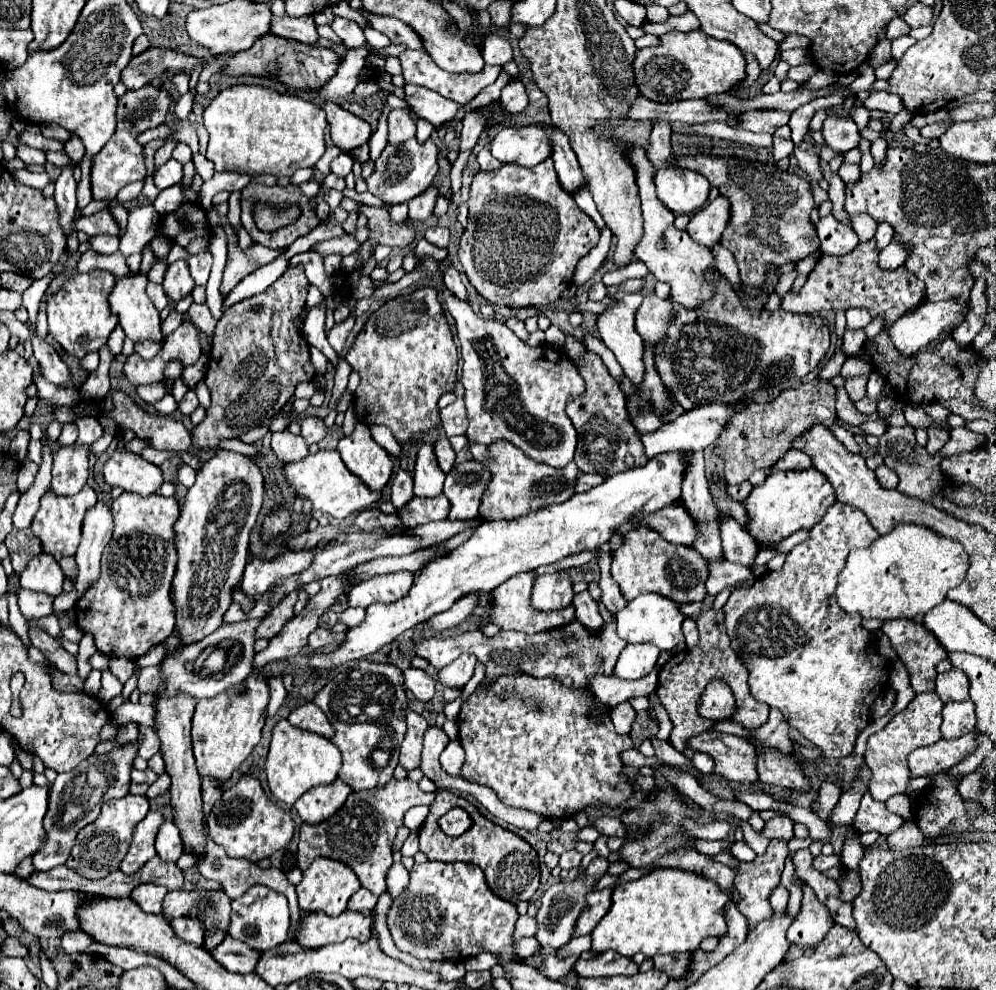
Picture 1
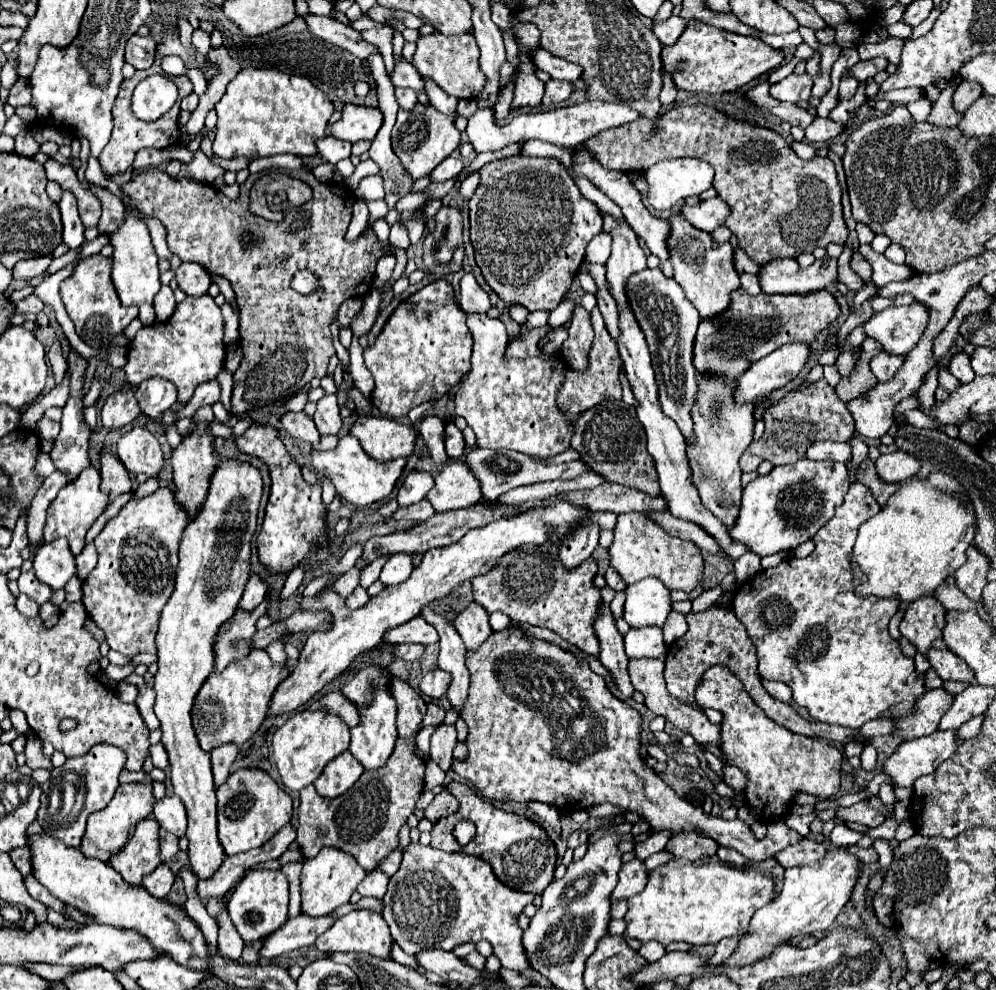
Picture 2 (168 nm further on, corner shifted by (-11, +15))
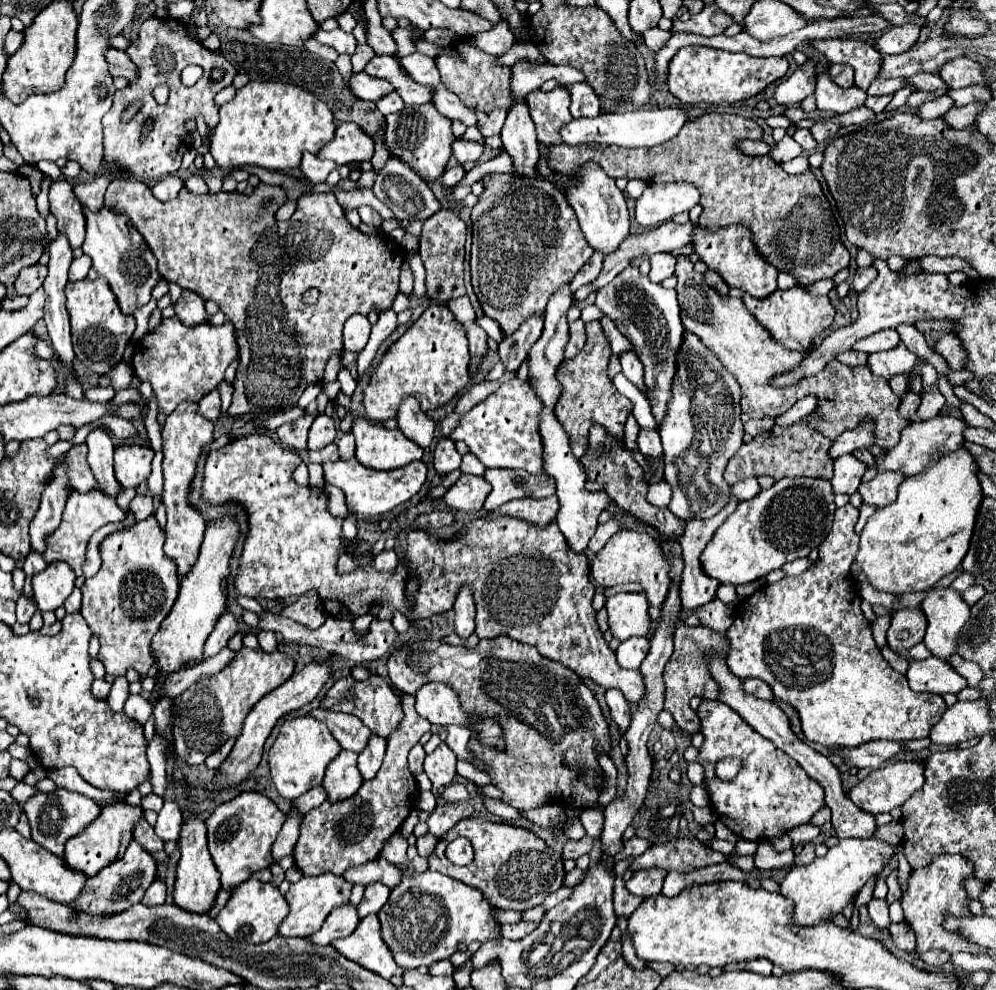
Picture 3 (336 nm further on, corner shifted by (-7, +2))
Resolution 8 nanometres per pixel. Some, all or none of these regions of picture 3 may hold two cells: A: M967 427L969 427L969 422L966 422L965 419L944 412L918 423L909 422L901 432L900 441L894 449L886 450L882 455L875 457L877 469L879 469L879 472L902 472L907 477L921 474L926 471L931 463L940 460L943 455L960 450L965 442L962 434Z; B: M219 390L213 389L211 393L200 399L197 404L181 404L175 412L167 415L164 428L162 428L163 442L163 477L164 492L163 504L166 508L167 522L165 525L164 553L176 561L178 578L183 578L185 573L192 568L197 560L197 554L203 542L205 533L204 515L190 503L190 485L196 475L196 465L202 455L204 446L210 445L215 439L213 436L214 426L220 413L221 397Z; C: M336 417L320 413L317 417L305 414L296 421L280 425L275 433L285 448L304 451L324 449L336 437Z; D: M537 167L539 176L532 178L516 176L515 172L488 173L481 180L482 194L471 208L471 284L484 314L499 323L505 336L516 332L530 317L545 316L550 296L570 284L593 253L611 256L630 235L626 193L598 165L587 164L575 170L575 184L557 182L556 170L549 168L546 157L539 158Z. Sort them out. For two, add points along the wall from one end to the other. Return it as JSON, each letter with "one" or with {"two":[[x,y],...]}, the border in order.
{"A":"one","B":{"two":[[197,404],[197,411],[213,423]]},"C":{"two":[[314,417],[307,432],[307,446],[309,448]]},"D":{"two":[[538,176],[549,180],[564,192],[567,202],[575,213],[581,233],[594,252]]}}

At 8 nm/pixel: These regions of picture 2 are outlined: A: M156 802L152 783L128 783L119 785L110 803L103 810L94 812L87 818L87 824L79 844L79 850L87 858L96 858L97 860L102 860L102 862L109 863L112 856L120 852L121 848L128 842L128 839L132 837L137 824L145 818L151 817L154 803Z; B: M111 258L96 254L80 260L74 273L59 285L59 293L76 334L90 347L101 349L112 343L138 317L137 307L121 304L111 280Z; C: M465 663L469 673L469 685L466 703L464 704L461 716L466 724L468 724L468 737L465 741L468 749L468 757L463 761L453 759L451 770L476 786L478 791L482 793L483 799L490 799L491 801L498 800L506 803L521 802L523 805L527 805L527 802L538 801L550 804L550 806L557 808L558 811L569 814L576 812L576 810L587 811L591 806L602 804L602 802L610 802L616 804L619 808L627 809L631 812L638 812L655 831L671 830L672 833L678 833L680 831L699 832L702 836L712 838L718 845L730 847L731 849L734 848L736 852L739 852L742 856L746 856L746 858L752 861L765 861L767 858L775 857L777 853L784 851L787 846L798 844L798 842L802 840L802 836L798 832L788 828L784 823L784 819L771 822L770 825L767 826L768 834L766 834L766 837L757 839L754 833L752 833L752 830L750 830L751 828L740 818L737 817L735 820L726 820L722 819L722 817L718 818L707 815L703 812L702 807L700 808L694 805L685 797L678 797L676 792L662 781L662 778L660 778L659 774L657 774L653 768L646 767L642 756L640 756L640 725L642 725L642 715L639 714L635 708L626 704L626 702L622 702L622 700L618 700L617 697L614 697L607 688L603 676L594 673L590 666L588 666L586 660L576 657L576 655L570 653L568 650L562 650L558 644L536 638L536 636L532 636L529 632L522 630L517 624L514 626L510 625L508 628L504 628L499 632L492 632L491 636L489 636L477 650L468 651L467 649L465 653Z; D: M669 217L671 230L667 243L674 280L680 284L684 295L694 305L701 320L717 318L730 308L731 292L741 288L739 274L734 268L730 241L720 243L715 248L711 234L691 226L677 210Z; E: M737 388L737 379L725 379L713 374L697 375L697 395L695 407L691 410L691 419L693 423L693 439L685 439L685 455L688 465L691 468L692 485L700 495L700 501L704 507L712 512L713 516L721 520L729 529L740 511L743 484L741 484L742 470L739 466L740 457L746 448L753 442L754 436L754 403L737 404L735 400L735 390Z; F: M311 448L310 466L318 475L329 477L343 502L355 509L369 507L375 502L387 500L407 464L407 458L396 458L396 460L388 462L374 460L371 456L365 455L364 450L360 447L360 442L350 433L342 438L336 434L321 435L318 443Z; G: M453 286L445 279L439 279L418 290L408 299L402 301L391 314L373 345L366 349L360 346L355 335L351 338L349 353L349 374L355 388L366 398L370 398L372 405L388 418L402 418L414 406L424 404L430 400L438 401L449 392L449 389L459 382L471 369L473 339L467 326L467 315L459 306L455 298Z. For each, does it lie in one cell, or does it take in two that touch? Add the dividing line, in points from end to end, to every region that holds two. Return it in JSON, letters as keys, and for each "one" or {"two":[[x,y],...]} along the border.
{"A":"one","B":"one","C":"one","D":"one","E":"one","F":{"two":[[339,438],[336,443],[337,445],[332,449],[312,450]]},"G":{"two":[[364,349],[362,351],[364,365],[373,377],[374,384],[370,398]]}}

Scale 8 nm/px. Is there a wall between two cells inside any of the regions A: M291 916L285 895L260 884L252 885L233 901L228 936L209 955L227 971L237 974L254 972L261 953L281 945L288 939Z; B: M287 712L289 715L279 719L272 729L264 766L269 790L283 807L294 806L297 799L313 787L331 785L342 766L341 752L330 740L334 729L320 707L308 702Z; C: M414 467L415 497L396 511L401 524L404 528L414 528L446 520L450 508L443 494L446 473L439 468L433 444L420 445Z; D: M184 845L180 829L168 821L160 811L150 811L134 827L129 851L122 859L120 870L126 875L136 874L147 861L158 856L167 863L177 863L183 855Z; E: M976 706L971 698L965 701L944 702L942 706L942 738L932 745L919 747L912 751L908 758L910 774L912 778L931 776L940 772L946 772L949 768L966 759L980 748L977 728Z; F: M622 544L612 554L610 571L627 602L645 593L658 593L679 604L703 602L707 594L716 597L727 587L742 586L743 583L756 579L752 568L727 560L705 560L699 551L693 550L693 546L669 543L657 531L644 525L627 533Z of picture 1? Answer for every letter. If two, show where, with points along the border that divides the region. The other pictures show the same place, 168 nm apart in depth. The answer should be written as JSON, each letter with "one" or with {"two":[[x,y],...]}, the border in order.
{"A":{"two":[[228,936],[237,938],[251,948],[261,952]]},"B":{"two":[[287,717],[294,726],[316,732],[329,739]]},"C":{"two":[[442,494],[432,497],[415,496]]},"D":{"two":[[166,820],[158,828],[154,840],[154,849],[157,855]]},"E":{"two":[[975,730],[966,732],[956,738],[942,738]]},"F":{"two":[[708,560],[709,574],[704,584],[705,590],[708,593]]}}

